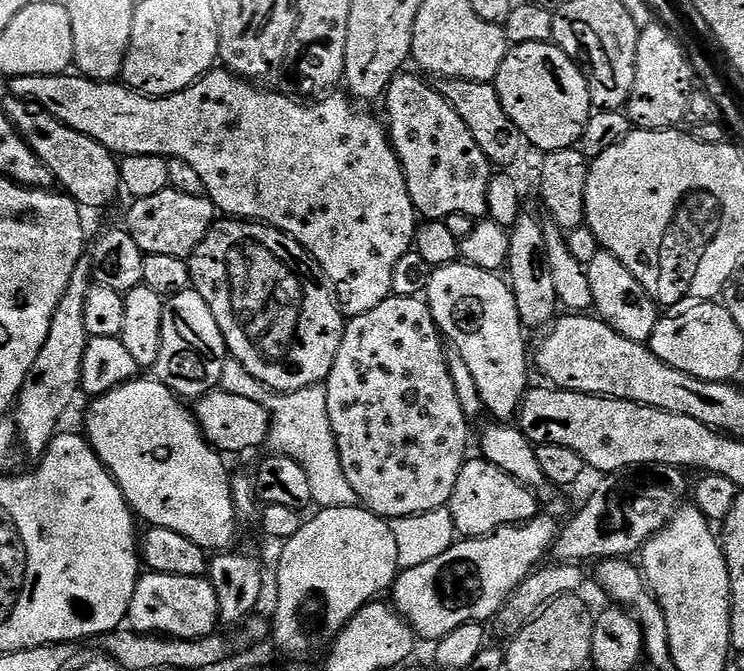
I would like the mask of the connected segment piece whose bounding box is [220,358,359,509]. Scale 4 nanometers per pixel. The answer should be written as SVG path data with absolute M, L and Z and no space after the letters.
M229 359L222 366L220 388L230 394L242 394L242 398L250 398L258 402L272 417L268 431L267 447L277 456L294 458L302 470L306 470L306 478L310 478L310 494L312 504L321 508L355 507L359 500L346 474L342 473L341 459L338 458L338 446L334 438L334 430L330 426L330 410L326 410L327 387L315 384L306 390L293 392L274 392L267 388L246 366L237 360Z

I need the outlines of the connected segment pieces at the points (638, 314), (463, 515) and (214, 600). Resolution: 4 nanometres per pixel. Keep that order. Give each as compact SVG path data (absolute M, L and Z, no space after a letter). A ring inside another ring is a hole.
M600 251L586 265L590 278L590 294L595 315L606 321L622 338L630 338L630 342L648 344L654 334L654 326L658 319L658 305L652 295L644 289L642 282L614 258L614 254ZM657 311L657 312L656 312Z
M483 458L465 459L454 486L454 494L446 507L454 518L454 526L461 537L491 536L500 528L523 526L538 514L536 494L523 488L510 474L498 470Z
M151 570L145 571L136 583L126 620L131 631L172 636L175 640L200 640L213 635L217 631L216 624L221 623L218 598L211 579L175 576Z

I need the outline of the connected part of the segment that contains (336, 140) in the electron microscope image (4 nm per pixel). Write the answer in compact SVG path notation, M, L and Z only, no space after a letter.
M213 70L206 73L203 78L196 81L186 90L175 92L169 96L145 96L143 92L135 91L120 82L101 82L90 80L87 76L79 74L65 74L63 76L14 76L11 77L11 95L25 104L35 105L37 109L49 112L66 126L86 134L106 146L117 157L133 156L134 154L154 154L182 162L190 162L194 171L202 178L202 186L208 199L216 203L217 209L228 218L244 218L256 222L271 224L273 228L292 236L316 260L318 266L326 274L332 291L336 293L341 312L345 317L351 318L358 314L366 314L366 310L374 310L378 302L385 300L392 291L394 266L402 254L413 251L418 227L418 213L414 202L410 198L410 190L406 186L404 171L396 151L392 148L392 141L383 119L371 116L368 112L359 112L357 105L347 95L328 94L315 102L301 102L291 95L283 96L280 92L263 92L263 87L255 83L240 79L239 76L227 70Z

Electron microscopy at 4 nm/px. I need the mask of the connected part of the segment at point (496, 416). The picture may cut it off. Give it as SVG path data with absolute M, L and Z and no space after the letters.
M453 262L442 264L432 269L432 277L426 293L428 309L447 343L462 354L469 368L474 383L478 386L478 394L484 403L484 412L493 421L508 422L519 413L520 405L529 391L528 368L530 372L530 348L524 341L526 329L524 321L518 314L518 302L514 302L512 285L503 275L487 272L473 264Z

